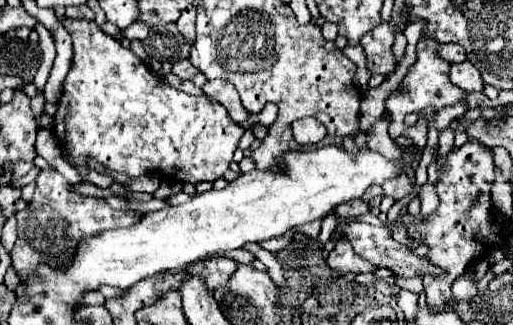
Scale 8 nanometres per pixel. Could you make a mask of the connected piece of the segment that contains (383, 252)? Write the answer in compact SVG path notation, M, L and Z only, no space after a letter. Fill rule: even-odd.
M350 222L346 228L342 228L338 238L346 238L354 252L358 256L362 256L364 260L376 264L378 268L390 268L394 272L394 276L402 276L402 278L420 278L420 274L440 274L440 270L436 270L436 266L428 266L424 262L424 258L416 256L408 246L396 242L390 234L390 230L386 230L386 226L372 226L372 224L364 224L364 222Z

